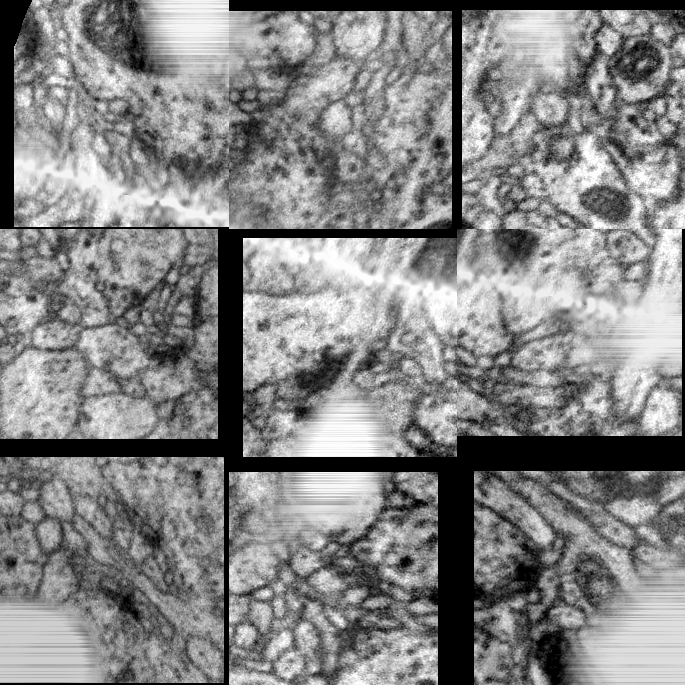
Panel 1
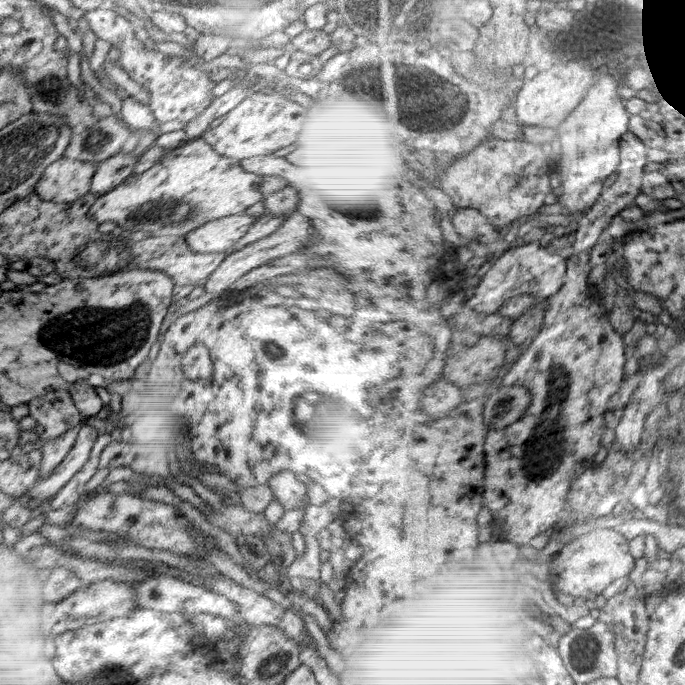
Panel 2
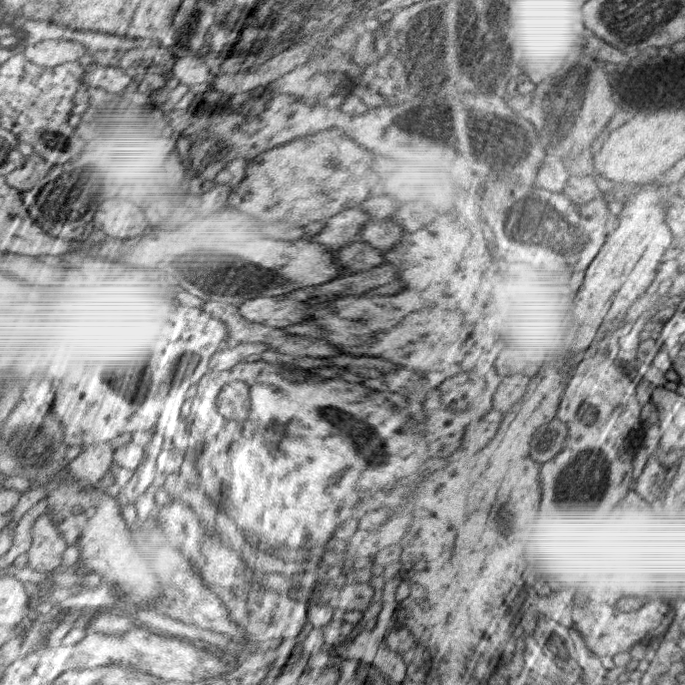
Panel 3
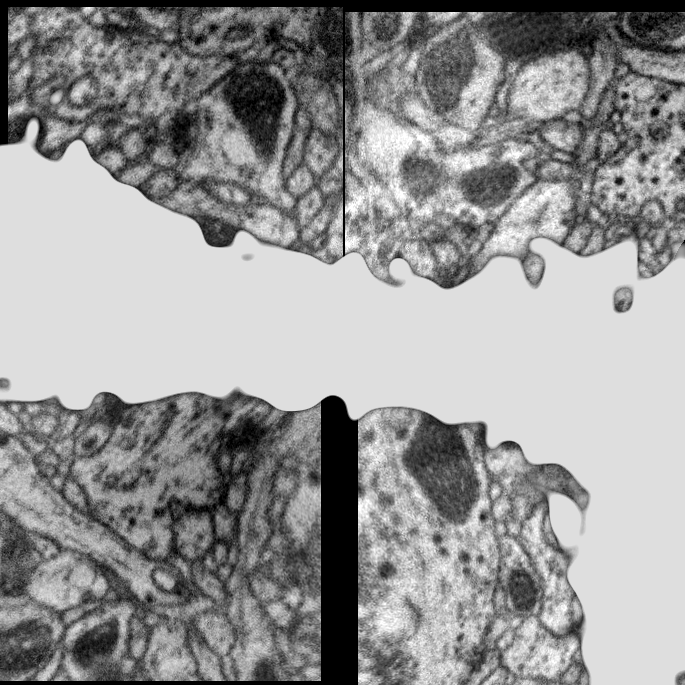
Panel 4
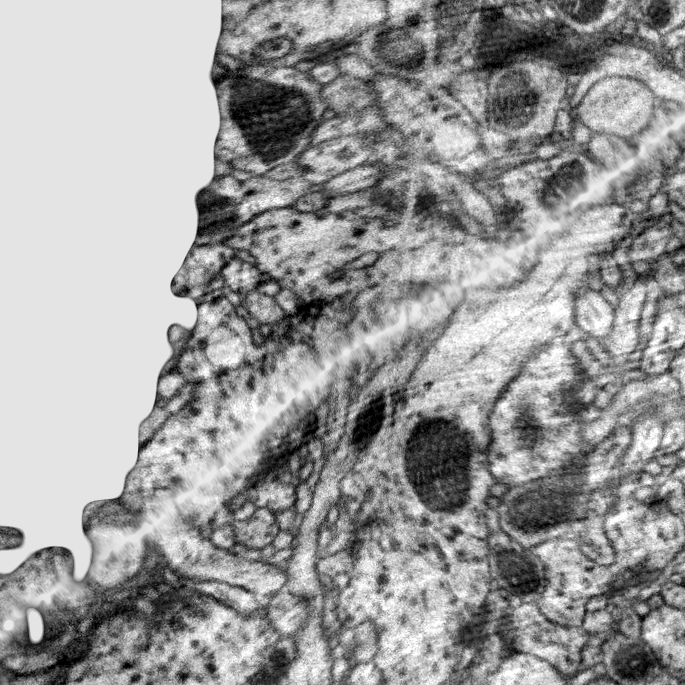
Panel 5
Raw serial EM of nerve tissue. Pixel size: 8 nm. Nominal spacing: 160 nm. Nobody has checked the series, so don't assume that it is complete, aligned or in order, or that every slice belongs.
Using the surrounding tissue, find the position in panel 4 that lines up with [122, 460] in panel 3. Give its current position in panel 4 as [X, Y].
[36, 427]

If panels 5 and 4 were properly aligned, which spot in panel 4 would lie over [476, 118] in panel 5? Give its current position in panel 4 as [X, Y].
[409, 116]

